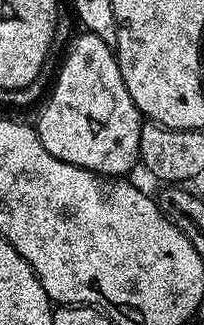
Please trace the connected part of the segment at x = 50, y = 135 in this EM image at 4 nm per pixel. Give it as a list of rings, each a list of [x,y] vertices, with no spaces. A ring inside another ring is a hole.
[[[81,32],[74,40],[73,47],[57,74],[57,83],[54,86],[52,83],[41,108],[41,115],[38,116],[37,122],[35,121],[39,140],[43,140],[43,148],[47,148],[51,156],[63,160],[66,167],[77,166],[80,170],[92,170],[94,174],[102,176],[125,176],[133,165],[138,165],[141,156],[139,132],[143,125],[143,115],[135,100],[131,100],[127,84],[123,84],[114,47],[99,40],[99,36]]]

